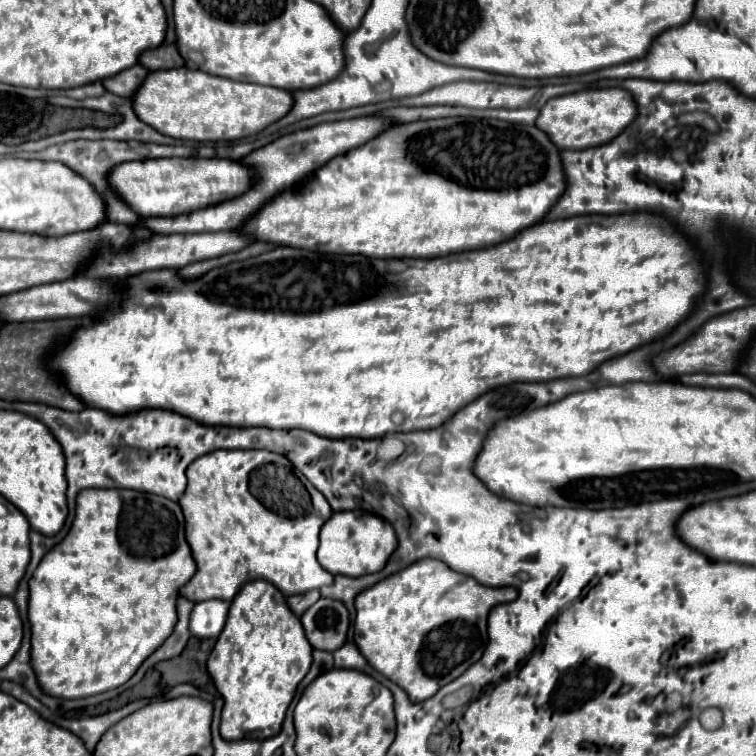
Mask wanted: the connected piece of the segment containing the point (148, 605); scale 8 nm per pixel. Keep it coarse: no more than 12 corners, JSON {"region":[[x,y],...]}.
{"region":[[83,489],[29,581],[61,699],[129,681],[197,565],[179,503]]}

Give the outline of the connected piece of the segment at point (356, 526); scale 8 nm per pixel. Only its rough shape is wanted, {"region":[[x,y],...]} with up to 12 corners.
{"region":[[339,511],[317,561],[331,575],[381,571],[395,549],[389,521]]}

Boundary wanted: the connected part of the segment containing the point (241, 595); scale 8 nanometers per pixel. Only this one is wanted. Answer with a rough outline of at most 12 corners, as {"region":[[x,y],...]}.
{"region":[[263,579],[233,597],[207,659],[221,737],[275,737],[311,667]]}

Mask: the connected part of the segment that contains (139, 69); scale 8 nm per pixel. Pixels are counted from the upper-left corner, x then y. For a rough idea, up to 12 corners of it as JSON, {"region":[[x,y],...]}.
{"region":[[133,65],[103,81],[107,91],[133,97],[149,71]]}

